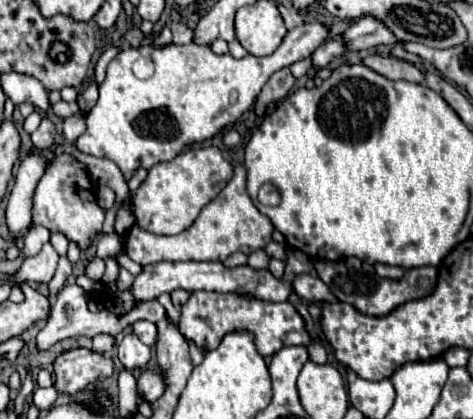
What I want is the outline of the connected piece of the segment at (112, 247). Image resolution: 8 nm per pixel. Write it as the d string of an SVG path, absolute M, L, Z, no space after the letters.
M104 233L102 239L98 241L98 251L96 251L96 255L98 255L100 259L104 259L104 257L116 257L120 251L122 251L120 237L118 237L116 233L110 233L110 235Z

